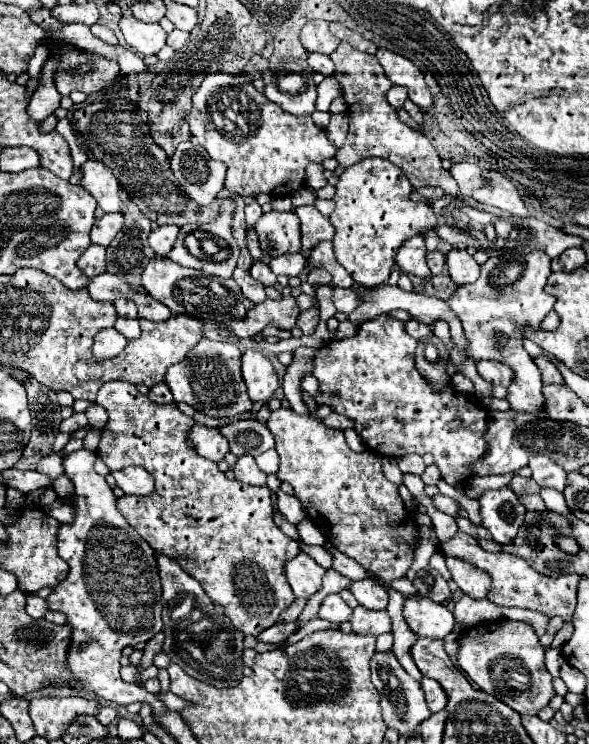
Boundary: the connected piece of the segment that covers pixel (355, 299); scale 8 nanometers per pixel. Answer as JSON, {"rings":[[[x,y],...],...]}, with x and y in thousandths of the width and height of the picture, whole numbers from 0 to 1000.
{"rings":[[[569,387],[565,390],[565,409],[576,419],[582,422],[593,422],[599,417],[610,414],[613,409],[613,398],[606,392],[596,392],[596,390],[582,390],[582,387]]]}

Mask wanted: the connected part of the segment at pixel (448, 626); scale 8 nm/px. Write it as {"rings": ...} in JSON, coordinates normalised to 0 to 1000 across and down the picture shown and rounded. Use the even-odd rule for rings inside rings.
{"rings":[[[691,804],[684,828],[708,855],[752,860],[772,841],[769,825],[732,804]]]}

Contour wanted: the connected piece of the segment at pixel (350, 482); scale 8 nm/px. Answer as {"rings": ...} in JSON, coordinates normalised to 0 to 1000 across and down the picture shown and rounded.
{"rings":[[[474,548],[460,554],[453,575],[467,586],[467,605],[474,610],[470,642],[497,653],[501,667],[514,677],[518,688],[531,702],[538,702],[538,707],[545,707],[565,734],[654,782],[688,774],[701,755],[701,737],[708,731],[708,702],[694,696],[694,691],[688,691],[688,677],[677,667],[674,653],[650,640],[647,613],[633,610],[630,605],[616,610],[599,608],[586,597],[582,578],[559,575],[525,556],[508,559],[494,548]]]}

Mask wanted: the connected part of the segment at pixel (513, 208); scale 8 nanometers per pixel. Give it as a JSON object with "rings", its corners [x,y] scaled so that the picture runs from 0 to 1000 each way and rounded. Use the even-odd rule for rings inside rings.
{"rings":[[[796,218],[769,220],[762,231],[776,242],[786,263],[800,263],[817,274],[834,274],[874,290],[898,290],[898,282],[885,269],[874,245],[857,234]]]}

